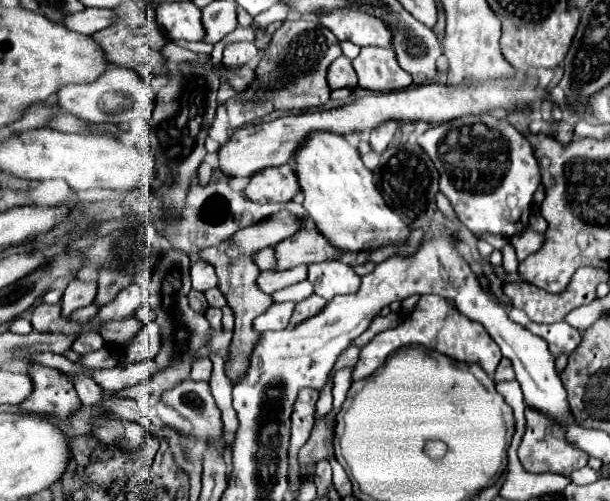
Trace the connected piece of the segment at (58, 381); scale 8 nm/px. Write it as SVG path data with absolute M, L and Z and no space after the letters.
M30 364L28 374L34 382L34 392L20 404L26 414L56 416L66 420L80 408L74 384L66 374L38 364Z

